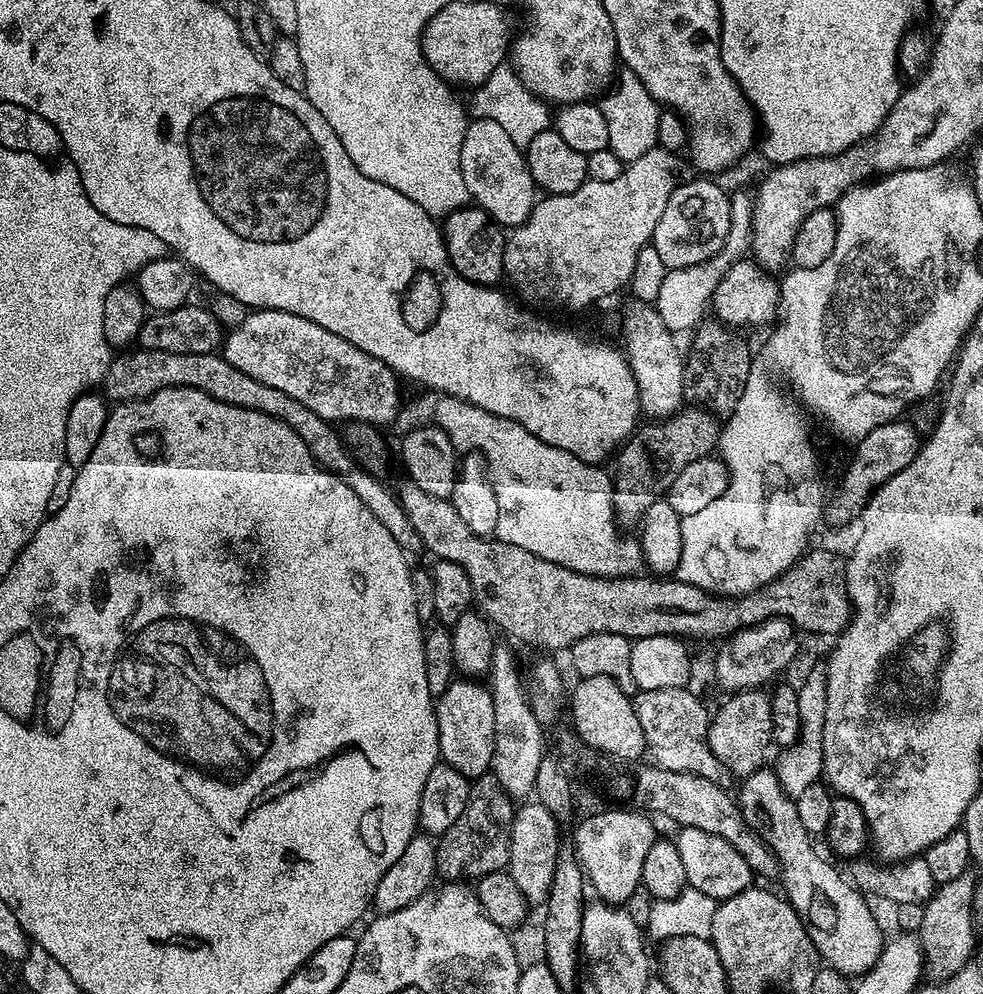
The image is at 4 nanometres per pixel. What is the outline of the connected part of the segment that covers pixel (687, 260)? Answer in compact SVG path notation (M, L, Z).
M692 180L680 184L670 194L670 202L666 202L666 210L662 210L662 218L658 218L658 226L652 235L651 247L656 248L656 256L664 263L665 269L680 268L702 264L712 255L722 250L723 243L730 231L731 202L729 193L724 193L716 184L708 180Z

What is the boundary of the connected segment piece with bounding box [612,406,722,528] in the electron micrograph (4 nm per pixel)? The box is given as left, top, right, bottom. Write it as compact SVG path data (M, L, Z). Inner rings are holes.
M686 406L678 410L669 418L654 420L639 425L636 431L628 437L615 455L616 472L613 471L612 501L614 502L616 521L626 528L633 524L637 525L644 517L646 510L655 507L656 494L665 495L685 466L701 457L711 455L719 445L721 423L710 410L702 406ZM662 444L661 462L656 458L656 452Z

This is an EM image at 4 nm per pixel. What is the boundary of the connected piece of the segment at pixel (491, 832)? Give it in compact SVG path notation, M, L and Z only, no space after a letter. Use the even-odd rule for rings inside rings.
M485 774L475 777L474 783L468 789L466 810L462 810L458 822L454 822L454 826L450 826L450 830L446 830L443 836L439 837L436 849L436 871L441 877L444 876L445 881L456 882L461 878L468 878L464 876L479 878L509 867L511 824L504 826L498 822L498 830L496 830L494 822L484 820L486 802L492 798L490 794L494 794L499 785L498 778L494 775Z

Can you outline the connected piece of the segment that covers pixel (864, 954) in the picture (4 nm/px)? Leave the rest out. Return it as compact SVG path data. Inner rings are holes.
M768 766L757 768L749 776L743 777L741 784L744 785L740 788L738 805L741 816L748 826L755 830L759 829L760 819L763 818L764 812L766 815L772 816L772 840L770 838L767 841L767 846L776 858L779 868L778 880L784 883L783 895L804 923L804 928L810 934L816 947L817 957L827 967L832 968L835 972L840 972L843 976L849 978L863 976L878 962L886 943L886 935L884 936L883 930L880 929L880 924L876 921L871 906L867 904L868 900L849 879L846 879L845 873L843 876L826 857L820 856L819 850L812 845L813 833L808 832L799 818L797 801L784 792L777 773L771 767L770 769Z

